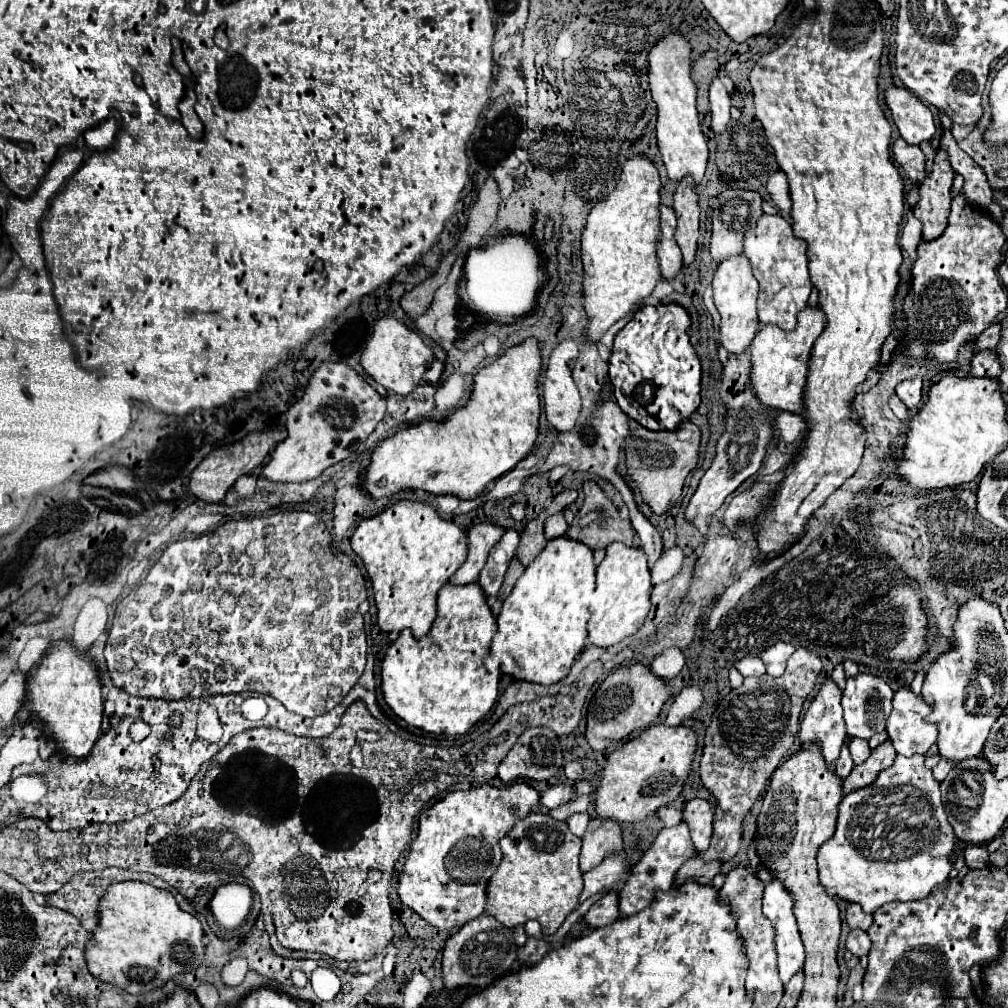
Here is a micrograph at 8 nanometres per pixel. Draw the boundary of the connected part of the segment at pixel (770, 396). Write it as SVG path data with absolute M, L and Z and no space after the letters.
M807 305L799 313L799 325L793 331L783 331L775 325L763 325L757 331L751 343L751 383L755 387L757 397L773 407L783 409L789 413L803 413L805 411L805 385L807 385L807 371L811 359L811 347L815 339L827 327L827 317L821 307Z

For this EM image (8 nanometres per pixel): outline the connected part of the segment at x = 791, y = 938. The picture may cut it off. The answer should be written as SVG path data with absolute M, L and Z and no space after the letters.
M773 877L771 883L765 885L763 893L763 915L773 923L777 931L777 963L783 985L795 975L805 963L805 951L799 935L799 927L793 915L793 895L783 887L779 877Z

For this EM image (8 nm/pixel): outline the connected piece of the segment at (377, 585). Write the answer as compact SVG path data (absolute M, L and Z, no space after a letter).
M401 499L393 503L383 513L361 521L351 537L353 551L363 559L369 579L373 583L375 603L377 603L377 623L383 631L403 631L405 627L413 631L417 639L429 633L431 623L435 621L437 591L449 581L449 577L465 563L467 559L467 533L455 523L445 521L437 509L429 503Z

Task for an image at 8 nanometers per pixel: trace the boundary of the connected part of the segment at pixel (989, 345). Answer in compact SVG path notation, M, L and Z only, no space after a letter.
M991 323L981 335L979 339L973 343L975 345L975 351L979 349L993 349L1001 339L1001 323Z

